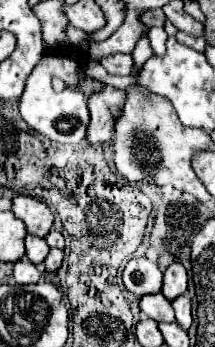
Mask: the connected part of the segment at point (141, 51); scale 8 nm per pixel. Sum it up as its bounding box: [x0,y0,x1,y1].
[132,36,154,75]

